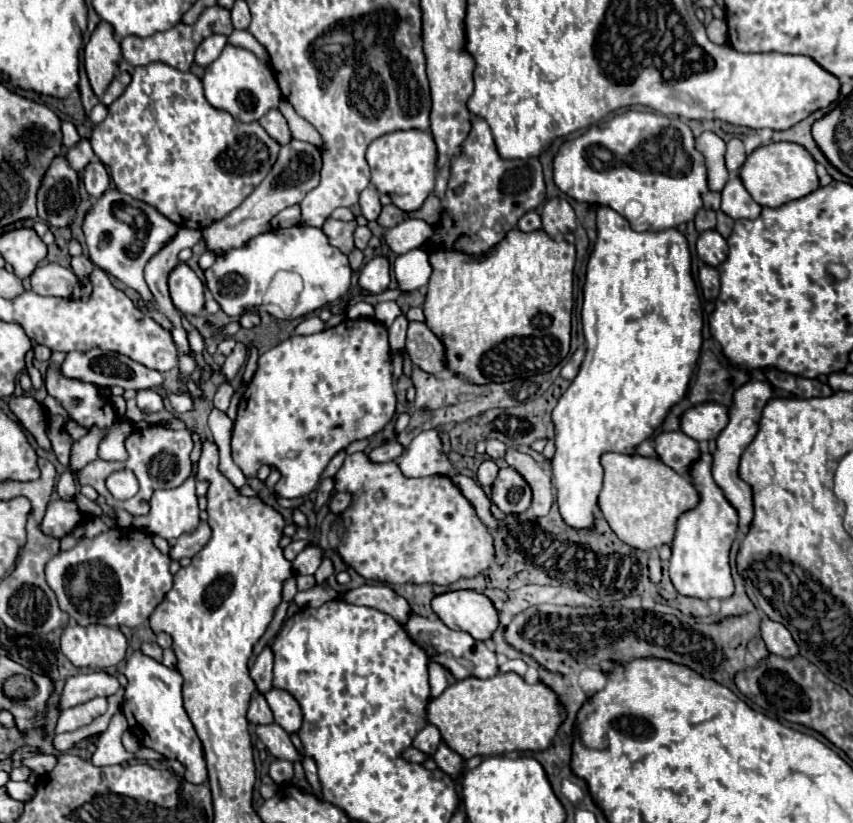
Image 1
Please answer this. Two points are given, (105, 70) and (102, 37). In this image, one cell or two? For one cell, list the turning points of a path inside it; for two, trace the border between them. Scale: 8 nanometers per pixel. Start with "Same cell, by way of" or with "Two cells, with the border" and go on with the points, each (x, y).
Same cell, by way of (95, 48)

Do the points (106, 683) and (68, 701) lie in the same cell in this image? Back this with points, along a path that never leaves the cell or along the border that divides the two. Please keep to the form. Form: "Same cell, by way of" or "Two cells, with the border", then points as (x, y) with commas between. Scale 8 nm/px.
Same cell, by way of (95, 688)

